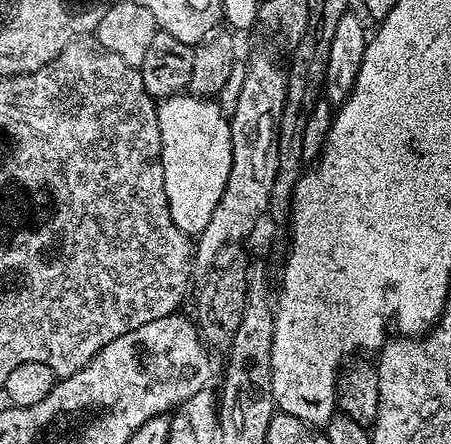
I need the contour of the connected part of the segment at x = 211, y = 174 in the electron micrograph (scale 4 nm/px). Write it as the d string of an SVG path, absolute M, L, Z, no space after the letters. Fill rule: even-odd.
M190 91L176 93L174 97L164 97L158 102L159 130L161 131L161 163L165 171L165 199L169 199L169 215L173 215L173 223L181 227L181 231L188 235L198 235L209 227L209 219L213 216L213 210L217 203L221 203L221 195L225 191L225 183L229 183L229 171L231 170L231 123L228 114L218 105L218 100L210 97L197 97Z

